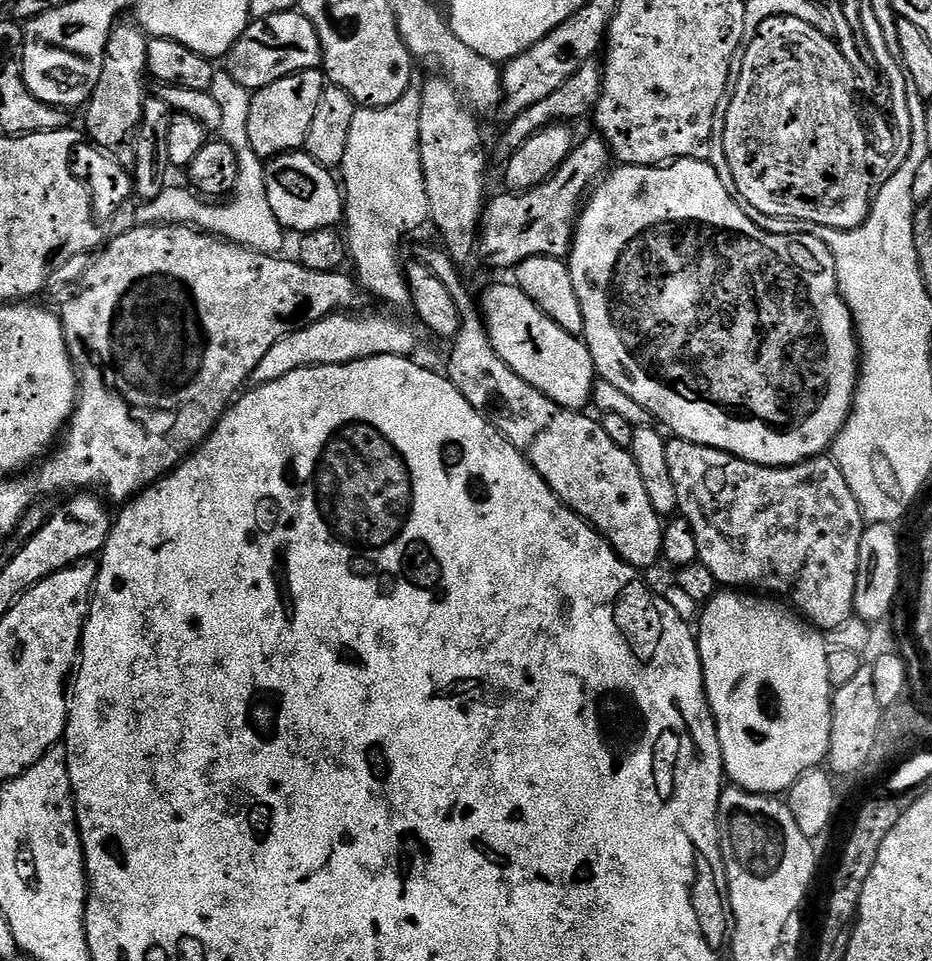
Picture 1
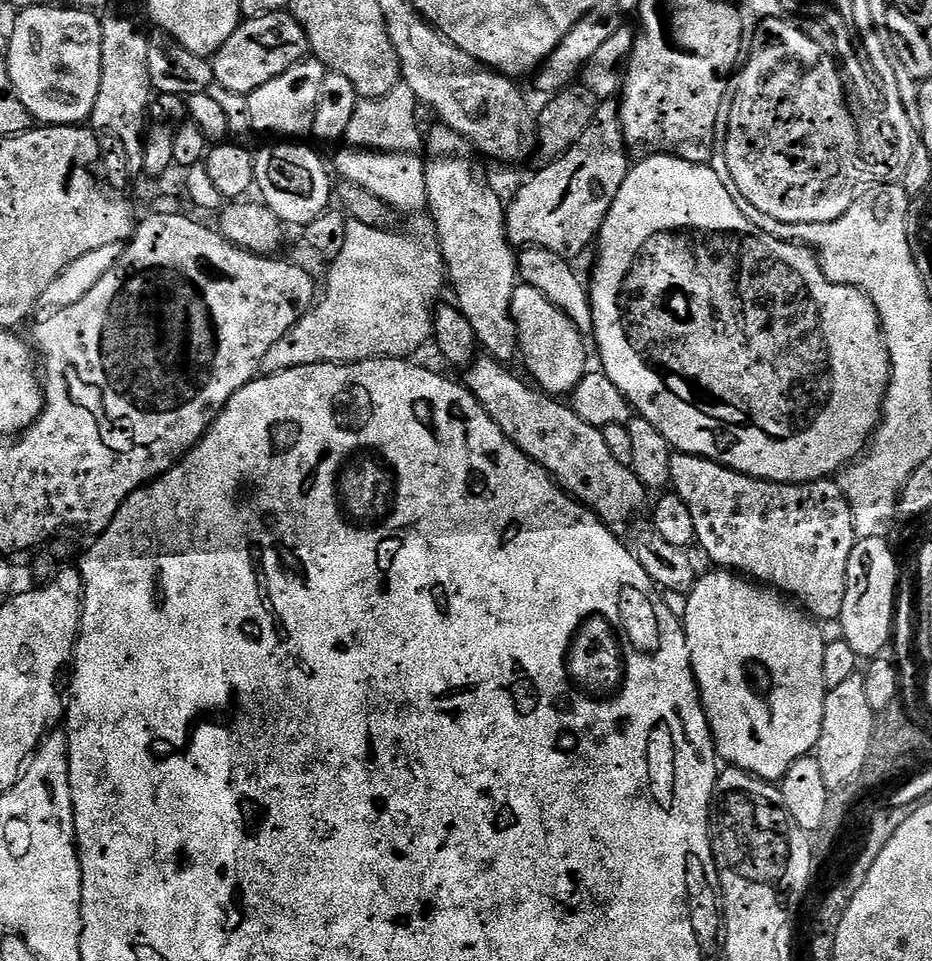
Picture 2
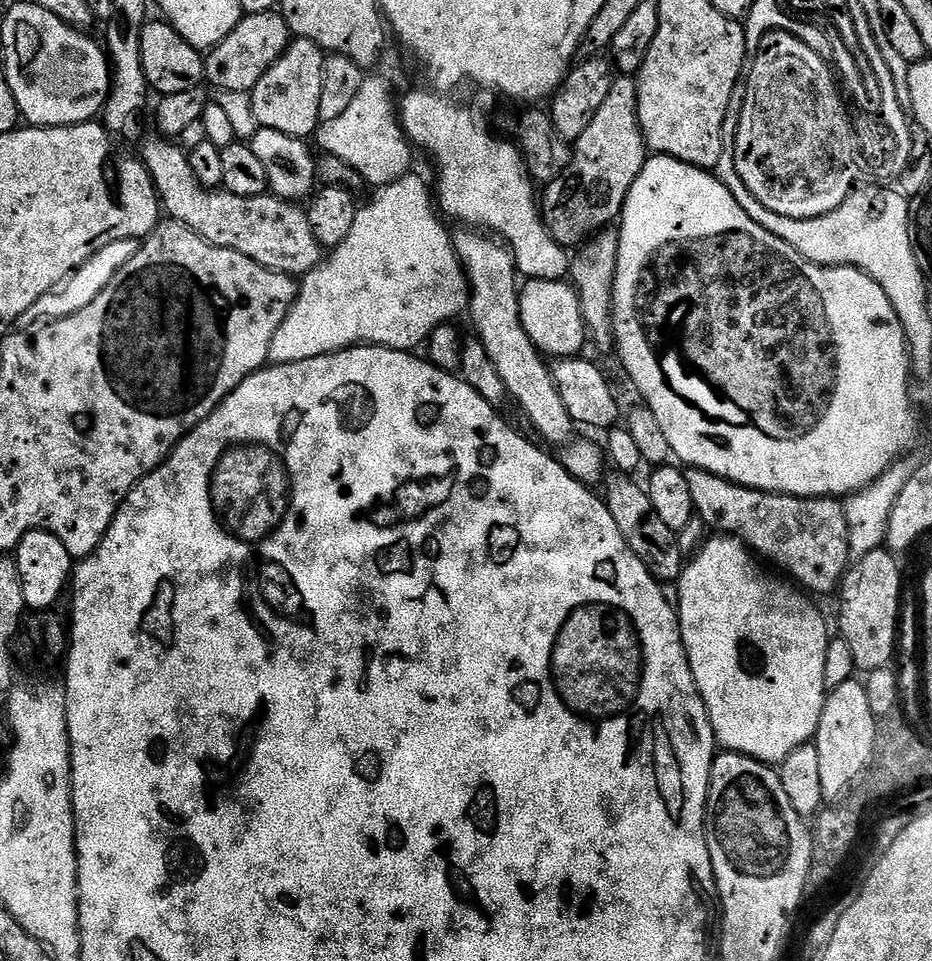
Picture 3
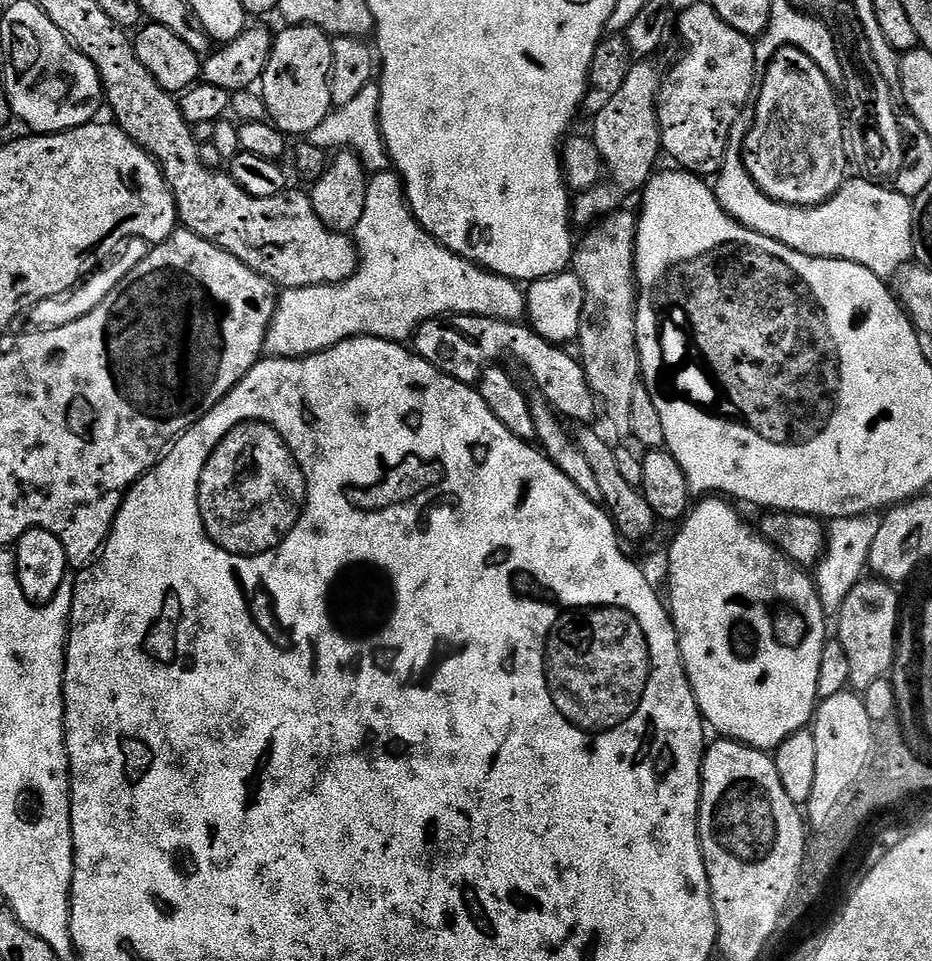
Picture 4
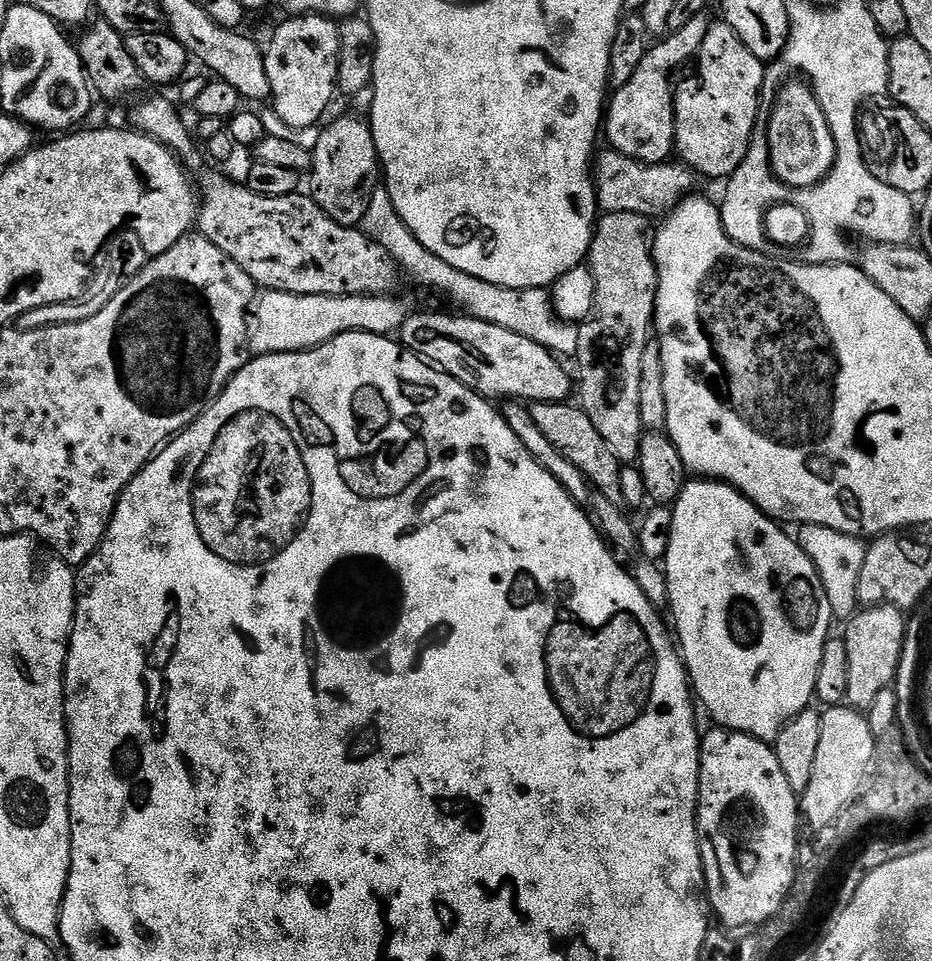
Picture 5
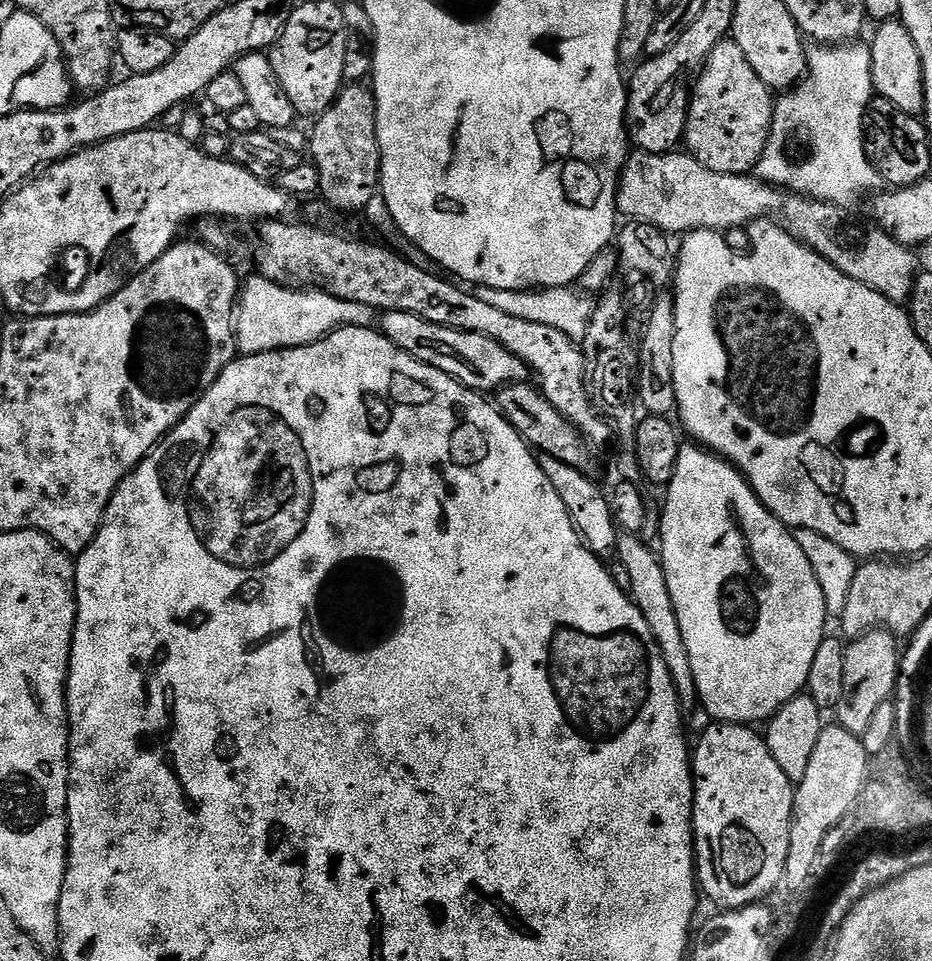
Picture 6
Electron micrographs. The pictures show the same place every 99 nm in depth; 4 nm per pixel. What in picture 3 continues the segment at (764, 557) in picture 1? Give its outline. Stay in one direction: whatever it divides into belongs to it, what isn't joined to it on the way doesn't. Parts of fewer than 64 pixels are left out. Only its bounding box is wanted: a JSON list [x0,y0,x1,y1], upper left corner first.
[687,468,850,596]

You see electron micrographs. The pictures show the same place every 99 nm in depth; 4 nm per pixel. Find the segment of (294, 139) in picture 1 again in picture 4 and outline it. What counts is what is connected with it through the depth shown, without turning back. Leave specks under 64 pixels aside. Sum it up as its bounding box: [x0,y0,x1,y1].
[258,24,332,138]

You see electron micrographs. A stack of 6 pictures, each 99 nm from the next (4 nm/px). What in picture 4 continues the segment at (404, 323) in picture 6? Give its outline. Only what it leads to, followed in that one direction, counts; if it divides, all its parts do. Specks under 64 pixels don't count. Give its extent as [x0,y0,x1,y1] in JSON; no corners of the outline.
[414,316,598,426]

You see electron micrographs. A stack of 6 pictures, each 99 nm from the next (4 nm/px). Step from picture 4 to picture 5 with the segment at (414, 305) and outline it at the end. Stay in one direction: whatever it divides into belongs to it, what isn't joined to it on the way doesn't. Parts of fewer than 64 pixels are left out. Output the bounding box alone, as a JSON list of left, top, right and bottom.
[250,186,579,358]

